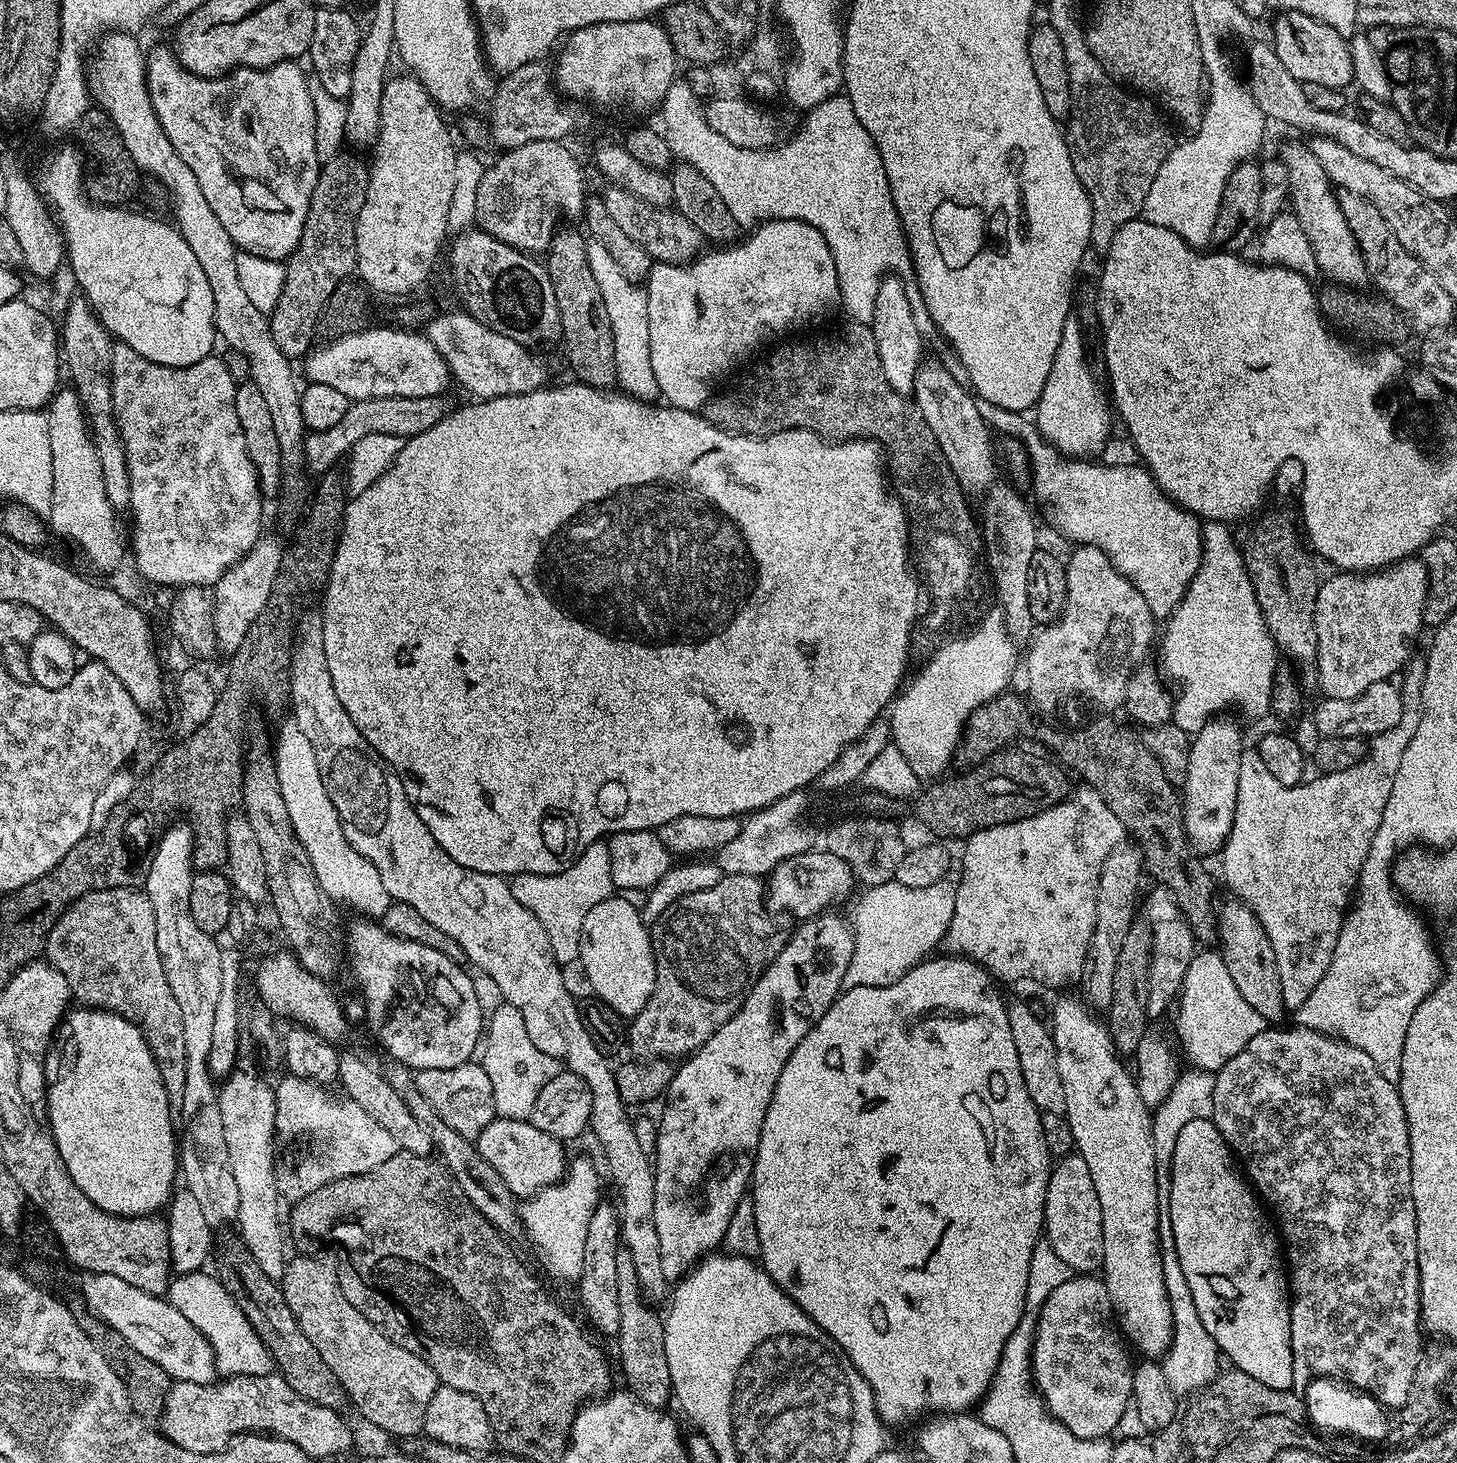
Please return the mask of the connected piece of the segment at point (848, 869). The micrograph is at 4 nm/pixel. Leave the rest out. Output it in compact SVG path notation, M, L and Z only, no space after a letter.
M813 850L786 858L770 873L766 880L766 900L773 909L776 907L780 912L789 912L797 916L797 921L803 922L840 906L836 904L842 903L857 884L852 867L842 862L842 858L827 850Z

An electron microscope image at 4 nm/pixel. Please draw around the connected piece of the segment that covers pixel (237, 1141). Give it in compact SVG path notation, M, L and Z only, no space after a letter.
M246 1054L239 1057L238 1070L222 1080L218 1091L230 1167L234 1169L234 1183L238 1185L238 1232L246 1242L250 1254L258 1258L262 1270L266 1270L271 1280L279 1281L284 1274L286 1255L284 1256L284 1232L280 1229L282 1197L276 1152L272 1149L272 1140L277 1139L276 1093L273 1085L268 1085L256 1073L251 1058Z

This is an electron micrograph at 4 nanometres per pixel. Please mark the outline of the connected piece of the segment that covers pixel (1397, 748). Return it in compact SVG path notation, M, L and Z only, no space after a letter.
M1419 654L1413 655L1403 669L1403 676L1404 681L1399 681L1398 684L1400 697L1402 698L1402 718L1398 718L1398 726L1390 726L1390 730L1371 737L1367 741L1362 762L1350 766L1350 770L1316 774L1313 780L1308 778L1294 786L1282 786L1282 782L1276 781L1270 775L1270 770L1266 770L1266 765L1263 764L1259 751L1245 750L1240 759L1236 813L1234 814L1232 829L1222 849L1222 857L1224 856L1224 880L1232 887L1231 895L1235 899L1244 901L1252 909L1253 914L1266 932L1266 938L1270 938L1270 946L1274 946L1274 962L1278 962L1278 978L1282 986L1282 998L1284 999L1285 1009L1295 1010L1300 1008L1302 1002L1306 1002L1306 998L1310 998L1310 994L1314 991L1314 986L1318 986L1318 982L1322 982L1322 974L1326 974L1326 970L1330 966L1330 958L1334 957L1334 946L1338 943L1338 934L1343 926L1344 914L1348 911L1350 901L1353 899L1356 891L1356 883L1360 877L1362 862L1366 862L1366 854L1370 854L1370 842L1374 842L1374 834L1378 830L1378 822L1382 822L1382 810L1386 810L1386 798L1390 798L1390 790L1394 787L1394 774L1398 774L1398 765L1402 762L1402 754L1406 754L1406 746L1410 746L1410 738L1414 738L1414 730L1418 730L1422 686L1426 678L1425 657L1423 655L1419 656Z

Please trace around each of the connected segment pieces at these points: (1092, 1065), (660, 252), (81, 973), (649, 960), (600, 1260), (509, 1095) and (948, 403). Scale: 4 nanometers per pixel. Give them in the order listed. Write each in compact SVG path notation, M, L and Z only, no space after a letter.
M1076 994L1075 996L1062 997L1052 1008L1050 1027L1052 1029L1056 1053L1058 1054L1058 1076L1062 1078L1062 1091L1066 1094L1064 1116L1067 1117L1070 1129L1073 1130L1075 1151L1086 1162L1086 1166L1090 1170L1090 1178L1094 1178L1094 1190L1098 1190L1098 1202L1102 1206L1102 1242L1104 1243L1102 1279L1106 1290L1110 1294L1112 1310L1116 1313L1116 1323L1120 1325L1120 1331L1125 1341L1133 1349L1136 1347L1141 1352L1141 1357L1160 1358L1168 1351L1168 1347L1172 1341L1172 1315L1170 1314L1170 1302L1166 1294L1166 1282L1164 1281L1162 1258L1160 1257L1158 1188L1156 1186L1155 1176L1154 1134L1152 1133L1153 1113L1150 1111L1150 1106L1146 1102L1142 1102L1133 1073L1129 1069L1128 1072L1124 1069L1125 1061L1121 1059L1116 1047L1112 1044L1112 1035L1108 1033L1107 1023L1101 1017L1099 1020L1095 1015L1099 1016Z
M608 186L605 189L602 199L606 211L614 217L616 225L629 238L634 238L634 242L638 242L642 250L652 255L653 261L662 264L687 264L701 255L706 238L694 225L686 222L686 218L682 218L680 212L671 207L655 208L652 204L642 202L642 198L630 195L624 188Z
M135 888L106 889L90 892L73 902L48 932L46 959L60 971L62 978L66 978L73 997L81 1005L113 1012L140 1027L162 1074L169 1100L179 1102L186 1090L186 1038L182 1031L182 1010L178 1010L170 982L166 982L166 970L158 954L154 906L150 906L143 891Z
M620 894L610 895L586 914L581 928L578 964L584 967L584 976L592 987L591 995L606 1002L606 1006L610 1006L619 1016L631 1018L639 1014L646 1002L650 1002L656 981L656 951L652 949L652 934L649 925L643 922L641 909L622 897Z
M601 1202L596 1205L593 1217L590 1218L590 1226L586 1234L586 1254L584 1255L584 1273L579 1278L580 1300L588 1311L588 1316L600 1332L605 1332L608 1338L615 1337L618 1330L618 1250L622 1247L620 1238L620 1214L615 1203Z
M497 1003L497 1008L490 1012L486 1020L486 1035L482 1040L482 1063L486 1074L490 1074L490 1086L494 1086L494 1106L497 1117L505 1120L525 1120L532 1114L534 1101L538 1091L562 1070L561 1061L546 1054L534 1042L530 1042L530 1034L526 1034L526 1022L522 1022L522 1014L512 1004Z
M925 361L915 376L912 400L934 432L934 438L938 439L938 446L946 455L956 480L968 486L968 483L988 482L993 478L994 458L990 432L978 408L979 403L973 393L961 384L946 367Z

